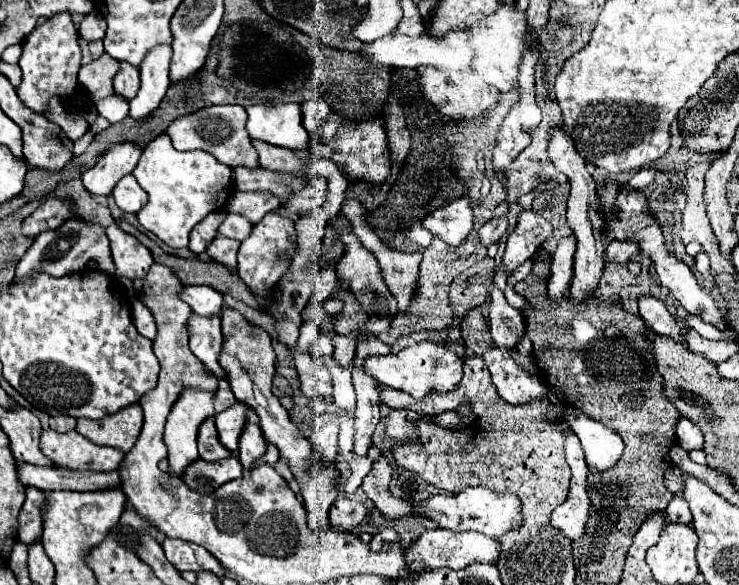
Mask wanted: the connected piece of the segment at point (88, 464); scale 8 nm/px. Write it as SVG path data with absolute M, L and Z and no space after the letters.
M48 429L40 437L40 449L58 467L78 471L114 471L124 457L120 449L96 445L82 437L78 431L56 433Z

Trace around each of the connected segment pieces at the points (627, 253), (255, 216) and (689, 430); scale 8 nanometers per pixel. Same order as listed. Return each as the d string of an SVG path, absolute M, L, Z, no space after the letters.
M610 241L608 249L606 249L606 255L612 263L628 263L630 257L634 257L638 253L638 243L632 243L632 241Z
M250 191L250 193L234 193L228 201L230 213L246 215L252 223L258 223L266 213L276 211L280 205L280 199L268 191Z
M680 419L680 421L678 421L676 437L678 437L680 447L682 447L682 449L686 449L686 451L702 449L704 435L702 435L702 431L698 429L698 425L696 425L696 423L692 423L692 421L688 421L688 419Z

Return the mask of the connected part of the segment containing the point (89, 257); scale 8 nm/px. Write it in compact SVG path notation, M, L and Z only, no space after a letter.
M70 219L62 223L58 229L50 229L40 233L34 245L24 253L16 267L16 277L24 277L28 271L46 271L54 277L64 277L68 273L78 273L86 267L86 261L98 261L98 267L104 273L114 275L114 263L110 257L110 241L106 237L106 229L92 221Z

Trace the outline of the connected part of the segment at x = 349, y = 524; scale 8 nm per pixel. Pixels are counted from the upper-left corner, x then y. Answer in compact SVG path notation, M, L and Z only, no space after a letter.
M338 497L330 507L330 525L336 531L352 531L362 523L366 513L368 509L364 503L348 497Z

